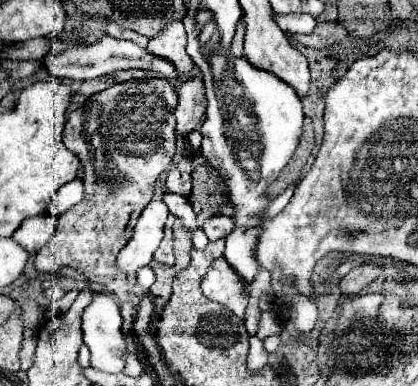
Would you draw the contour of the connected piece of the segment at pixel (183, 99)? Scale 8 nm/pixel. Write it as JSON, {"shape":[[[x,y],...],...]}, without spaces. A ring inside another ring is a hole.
{"shape":[[[194,77],[178,89],[178,109],[176,109],[176,135],[190,135],[206,113],[204,83],[200,77]]]}

